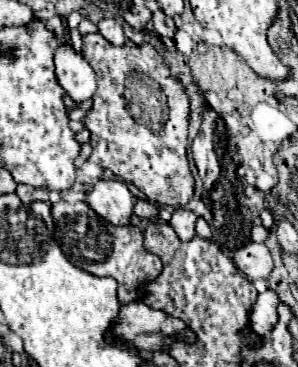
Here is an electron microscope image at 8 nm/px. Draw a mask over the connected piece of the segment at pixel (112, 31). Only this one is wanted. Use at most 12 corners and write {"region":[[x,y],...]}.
{"region":[[112,17],[98,23],[98,33],[112,45],[124,45],[122,25]]}

